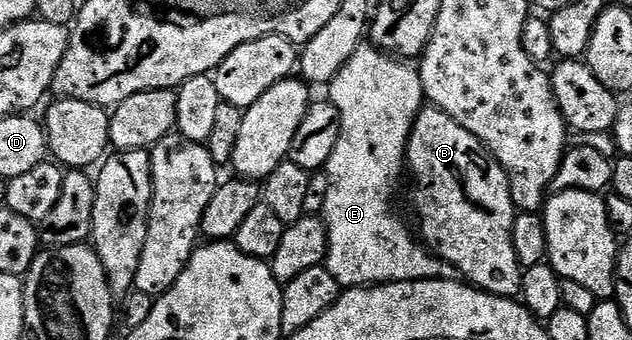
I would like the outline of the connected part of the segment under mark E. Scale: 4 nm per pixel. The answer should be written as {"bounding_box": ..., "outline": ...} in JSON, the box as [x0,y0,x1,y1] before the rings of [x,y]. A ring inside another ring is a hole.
{"bounding_box":[322,44,459,288],"outline":[[[362,44],[338,75],[329,83],[329,101],[340,112],[340,140],[332,148],[332,156],[324,168],[328,176],[328,196],[322,214],[328,232],[328,256],[325,265],[344,288],[365,288],[387,282],[427,282],[428,280],[459,281],[458,269],[431,252],[394,215],[394,193],[407,169],[406,145],[414,122],[424,107],[422,81],[409,61],[399,60],[373,44]]]}

